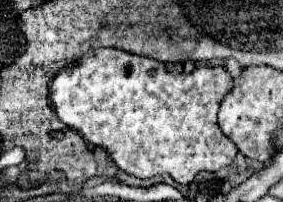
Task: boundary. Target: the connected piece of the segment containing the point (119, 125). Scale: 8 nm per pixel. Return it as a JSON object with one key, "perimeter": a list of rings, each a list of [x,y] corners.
{"perimeter":[[[97,49],[53,79],[49,101],[65,125],[77,129],[87,141],[105,149],[119,169],[139,179],[171,175],[175,183],[189,185],[201,171],[229,167],[239,153],[237,145],[225,137],[217,125],[219,105],[231,89],[233,77],[223,65],[205,65],[191,73],[171,73],[165,69],[165,63],[149,57],[137,57],[119,49]]]}

